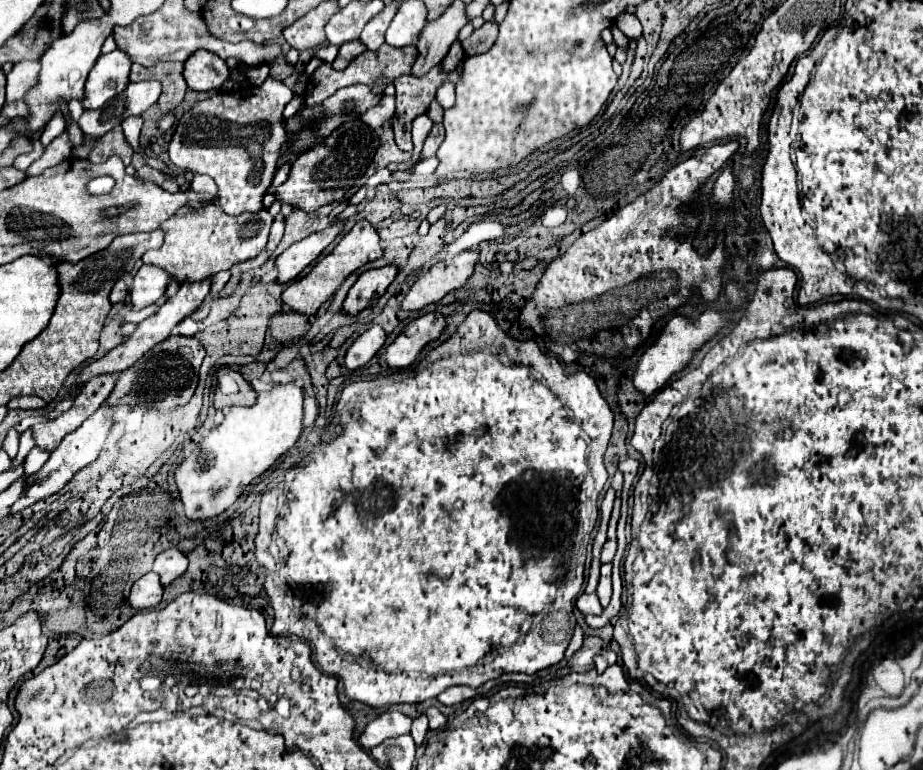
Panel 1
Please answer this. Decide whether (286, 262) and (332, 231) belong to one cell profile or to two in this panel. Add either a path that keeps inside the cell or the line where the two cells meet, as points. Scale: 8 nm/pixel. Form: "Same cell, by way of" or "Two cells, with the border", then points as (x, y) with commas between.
Same cell, by way of (294, 263)

